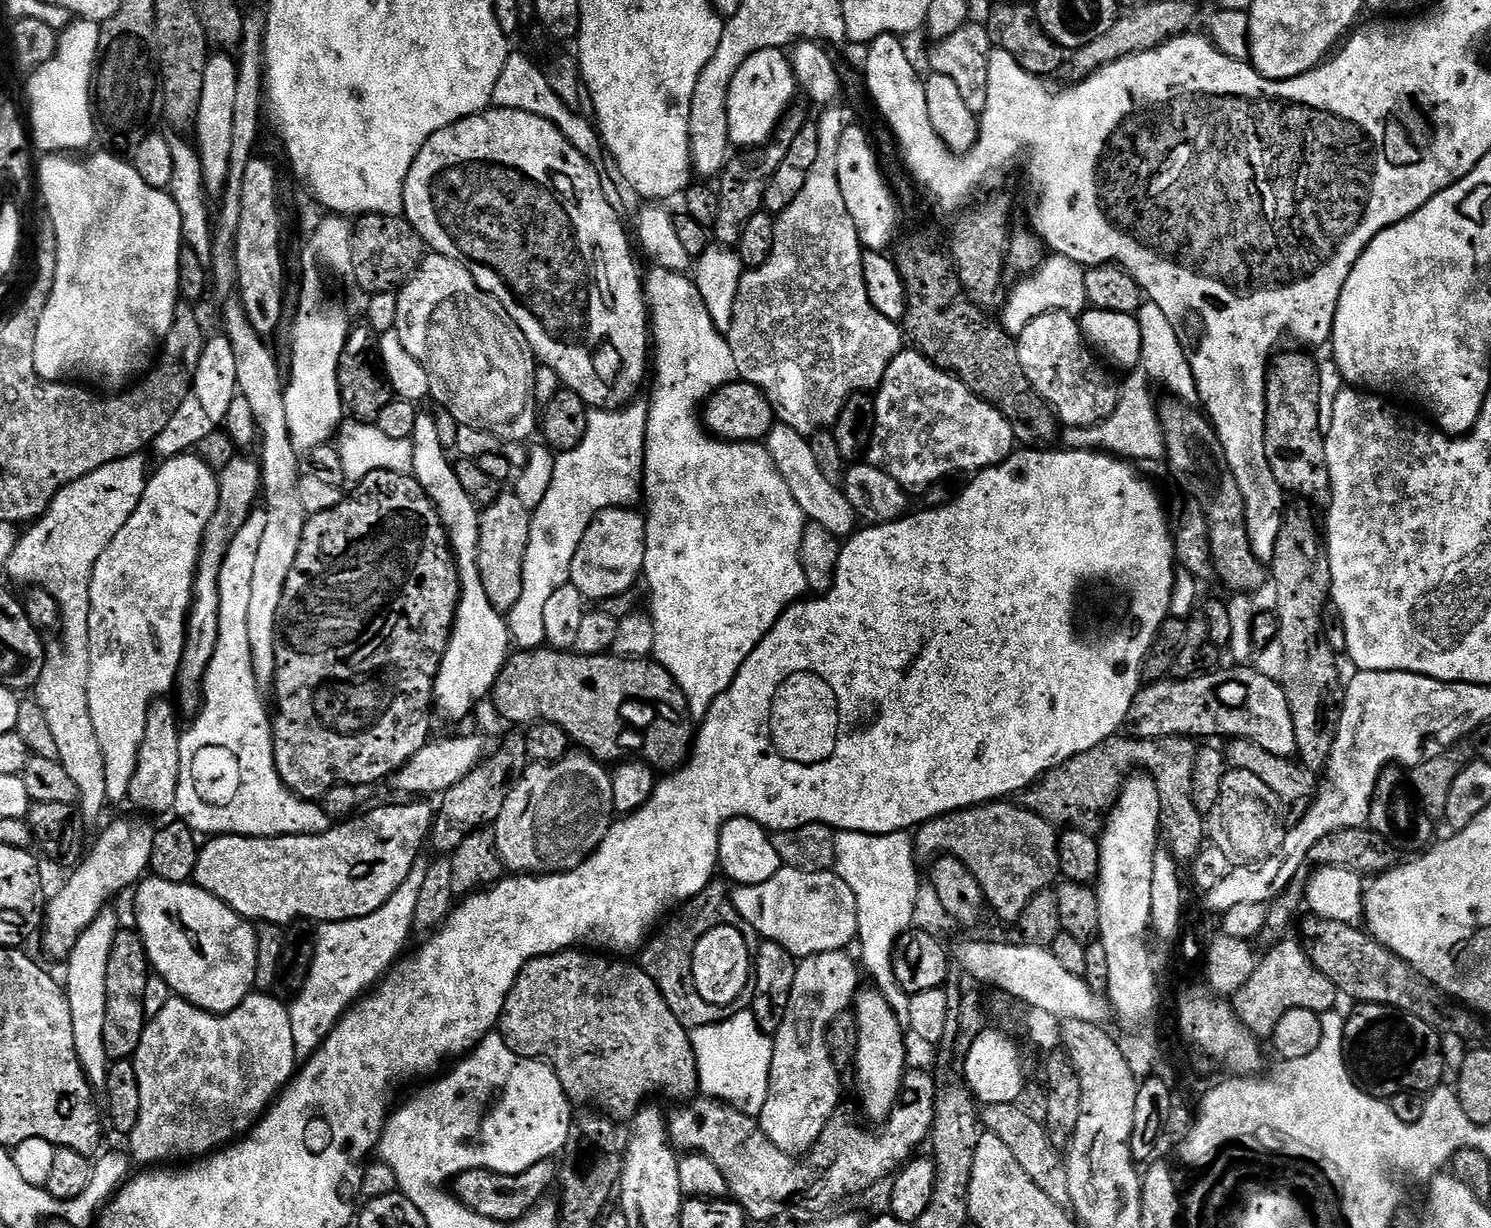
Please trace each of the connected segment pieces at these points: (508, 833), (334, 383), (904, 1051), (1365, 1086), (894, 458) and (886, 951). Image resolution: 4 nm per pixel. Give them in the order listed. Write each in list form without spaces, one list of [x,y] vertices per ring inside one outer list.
[[[567,754],[556,763],[529,763],[524,770],[524,777],[516,782],[512,788],[510,798],[506,798],[506,806],[502,810],[502,814],[497,818],[494,825],[494,835],[496,838],[496,845],[500,850],[500,857],[504,863],[505,869],[512,874],[535,874],[537,876],[547,876],[557,872],[569,872],[574,870],[578,865],[583,864],[597,848],[600,847],[601,842],[606,838],[608,829],[614,823],[614,790],[612,789],[613,773],[607,772],[605,765],[599,760],[592,759],[587,754]]]
[[[308,264],[302,274],[300,310],[292,336],[292,370],[284,394],[288,411],[289,438],[300,454],[313,452],[318,446],[329,443],[346,413],[338,390],[338,362],[345,350],[345,342],[352,329],[342,308],[330,308],[325,304],[324,282],[316,275],[316,268]]]
[[[879,990],[861,991],[855,997],[854,1011],[858,1026],[854,1073],[856,1072],[856,1080],[860,1083],[860,1100],[864,1103],[864,1112],[870,1119],[884,1122],[895,1108],[906,1069],[909,1067],[908,1048],[904,1045],[906,1028],[896,1016],[891,1001]]]
[[[1360,1004],[1344,1024],[1342,1060],[1351,1077],[1367,1096],[1391,1101],[1403,1092],[1431,1094],[1444,1076],[1441,1033],[1409,1012],[1385,1004]]]
[[[901,350],[890,362],[883,382],[874,393],[874,403],[876,426],[866,448],[867,463],[890,474],[890,478],[894,478],[894,482],[902,485],[909,494],[920,492],[955,472],[975,474],[986,468],[995,468],[1012,455],[1018,444],[1010,422],[999,408],[975,396],[958,377],[932,364],[915,350]]]
[[[907,831],[885,836],[875,836],[865,832],[836,832],[834,871],[842,878],[842,882],[846,882],[846,886],[850,886],[856,899],[858,931],[864,928],[864,939],[858,942],[858,956],[860,960],[868,956],[868,961],[863,963],[863,967],[866,968],[872,964],[872,969],[867,971],[869,977],[880,972],[880,968],[884,968],[884,964],[893,961],[901,936],[913,927],[912,919],[916,916],[916,899],[920,896],[920,876],[916,873],[916,868],[918,868],[918,861],[916,853],[913,852],[913,837]]]

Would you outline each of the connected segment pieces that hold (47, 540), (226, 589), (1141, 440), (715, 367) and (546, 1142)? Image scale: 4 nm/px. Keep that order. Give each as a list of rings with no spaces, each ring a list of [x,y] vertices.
[[[143,455],[127,456],[110,462],[91,472],[69,488],[64,488],[52,500],[48,511],[31,525],[28,533],[21,535],[16,542],[16,549],[10,554],[7,575],[10,574],[20,584],[36,584],[37,589],[44,589],[52,596],[59,608],[60,644],[47,649],[44,669],[34,689],[34,699],[39,704],[47,727],[54,736],[58,747],[59,762],[66,774],[73,779],[77,790],[78,810],[81,819],[96,820],[108,804],[105,762],[92,723],[88,688],[90,682],[90,650],[88,649],[88,627],[90,626],[90,582],[98,558],[110,546],[110,542],[126,526],[134,510],[144,501],[144,491],[150,479],[150,469]]]
[[[253,509],[242,530],[235,535],[223,566],[220,568],[220,620],[219,642],[215,647],[207,674],[204,676],[202,703],[192,728],[186,728],[180,736],[180,770],[177,799],[191,798],[193,806],[186,823],[196,834],[238,835],[254,837],[278,836],[321,836],[328,833],[334,821],[315,801],[302,800],[285,786],[277,771],[273,757],[274,727],[270,712],[261,698],[262,689],[257,684],[248,640],[247,610],[252,594],[254,567],[260,548],[260,541],[266,530],[267,516],[261,509]]]
[[[1128,394],[1121,395],[1118,406],[1110,418],[1091,428],[1069,427],[1063,433],[1062,444],[1068,450],[1095,450],[1128,462],[1136,460],[1160,460],[1164,455],[1164,431],[1154,404],[1148,400],[1131,400]]]
[[[708,247],[694,264],[696,284],[692,280],[687,280],[689,278],[687,275],[678,272],[671,272],[655,266],[649,267],[649,269],[649,272],[646,272],[643,286],[646,293],[646,303],[650,309],[650,328],[654,333],[656,389],[652,392],[652,402],[650,401],[647,405],[648,425],[645,430],[642,496],[646,502],[648,499],[648,512],[646,511],[645,519],[646,554],[642,576],[645,581],[648,579],[648,588],[652,591],[650,615],[653,624],[655,624],[652,656],[655,663],[665,668],[678,682],[682,694],[688,699],[688,709],[693,721],[700,722],[711,710],[713,702],[723,692],[728,691],[728,687],[735,682],[740,674],[740,668],[746,662],[746,658],[750,658],[750,654],[760,645],[762,638],[766,638],[769,630],[779,622],[780,615],[809,591],[804,567],[800,561],[800,547],[804,537],[806,517],[804,511],[798,506],[798,502],[794,502],[794,494],[790,494],[790,486],[786,486],[782,474],[776,472],[776,464],[770,458],[768,449],[763,443],[718,440],[709,435],[702,423],[700,411],[708,397],[737,379],[734,354],[731,346],[728,345],[725,334],[732,329],[734,306],[738,298],[738,284],[746,271],[739,255],[731,247]]]
[[[493,1030],[467,1056],[463,1057],[456,1066],[457,1068],[445,1080],[440,1080],[433,1086],[432,1093],[429,1096],[418,1096],[410,1101],[405,1108],[400,1108],[397,1112],[395,1109],[389,1115],[388,1123],[384,1126],[384,1133],[380,1135],[380,1143],[378,1145],[379,1159],[387,1162],[390,1170],[394,1170],[396,1182],[401,1193],[412,1192],[412,1188],[420,1188],[420,1184],[434,1185],[436,1180],[440,1180],[440,1176],[444,1176],[444,1172],[454,1172],[457,1176],[460,1176],[466,1171],[486,1169],[504,1175],[522,1174],[536,1163],[559,1157],[565,1151],[569,1141],[568,1135],[574,1123],[574,1108],[568,1096],[562,1090],[562,1082],[556,1077],[556,1071],[549,1064],[545,1064],[542,1060],[527,1060],[524,1056],[514,1054],[514,1050],[510,1050],[510,1046],[506,1046],[504,1037],[500,1035],[499,1031]]]

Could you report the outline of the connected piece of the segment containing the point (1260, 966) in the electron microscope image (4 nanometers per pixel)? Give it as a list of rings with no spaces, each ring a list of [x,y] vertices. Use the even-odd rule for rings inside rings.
[[[1279,942],[1271,947],[1266,952],[1266,958],[1257,963],[1252,977],[1234,995],[1236,1017],[1257,1038],[1271,1037],[1282,1014],[1290,1014],[1290,1010],[1327,1014],[1336,1004],[1338,989],[1312,964],[1303,947],[1284,945]]]

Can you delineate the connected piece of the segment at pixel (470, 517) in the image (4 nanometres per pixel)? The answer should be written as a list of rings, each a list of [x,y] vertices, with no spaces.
[[[418,446],[418,450],[412,450],[412,472],[424,492],[431,498],[432,503],[439,511],[440,520],[449,532],[449,543],[453,548],[453,555],[460,570],[461,594],[459,606],[456,609],[455,626],[452,628],[451,638],[448,640],[446,654],[440,664],[439,674],[436,675],[435,690],[433,692],[434,710],[440,717],[458,724],[461,720],[469,717],[474,711],[474,706],[484,697],[491,693],[504,663],[510,654],[508,648],[508,628],[503,620],[503,615],[490,602],[486,594],[484,583],[479,572],[480,558],[480,512],[462,484],[458,480],[453,463],[447,460],[447,449],[442,446]]]

